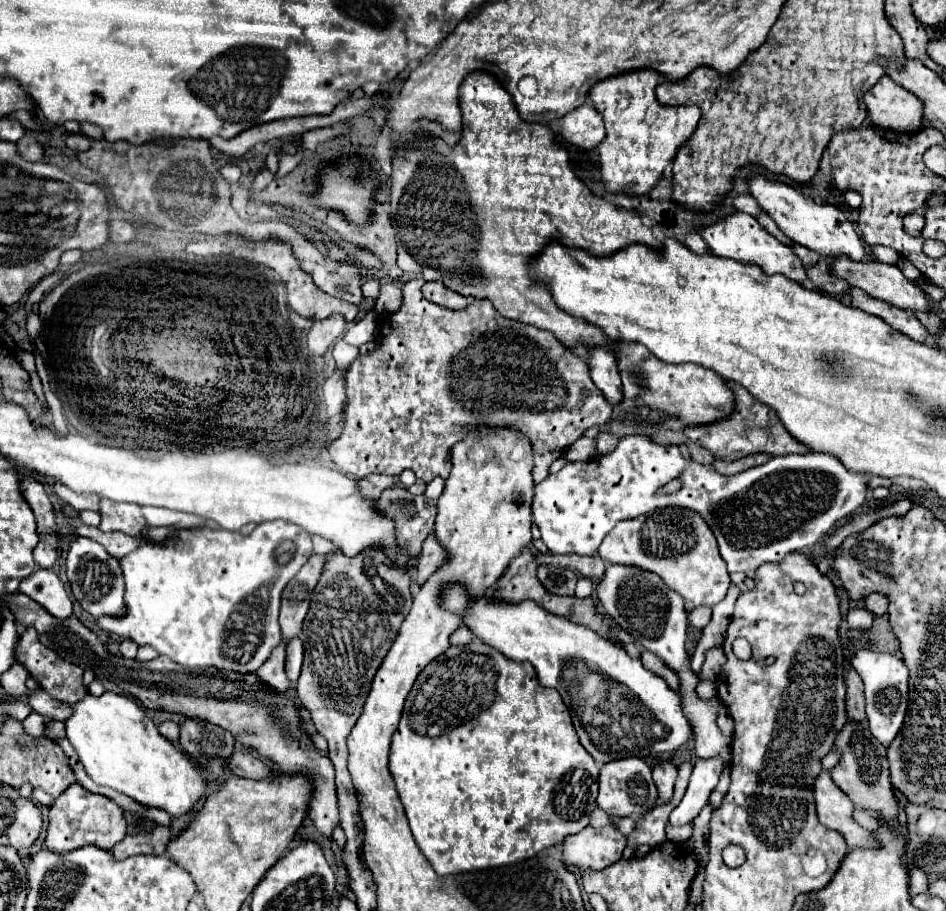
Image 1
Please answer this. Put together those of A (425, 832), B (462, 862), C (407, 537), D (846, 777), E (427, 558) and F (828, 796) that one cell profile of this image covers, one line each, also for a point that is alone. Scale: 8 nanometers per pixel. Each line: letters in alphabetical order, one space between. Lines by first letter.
A B
C
D
E
F

